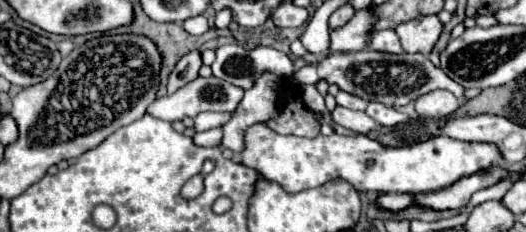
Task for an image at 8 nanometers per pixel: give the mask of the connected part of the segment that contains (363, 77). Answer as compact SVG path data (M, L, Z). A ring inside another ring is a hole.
M357 51L357 53L333 53L321 63L305 65L299 71L293 73L293 77L305 85L305 83L317 83L319 79L325 79L327 83L337 83L343 91L353 93L365 101L379 101L383 105L401 107L409 101L415 101L417 97L435 91L435 89L447 89L457 99L465 99L465 89L451 81L439 67L433 67L433 63L425 55L389 55L389 53L375 53L375 51Z

